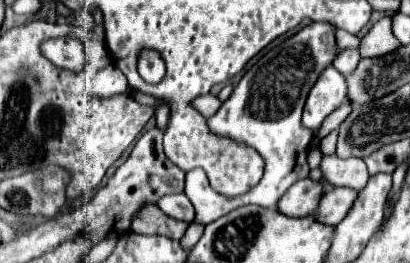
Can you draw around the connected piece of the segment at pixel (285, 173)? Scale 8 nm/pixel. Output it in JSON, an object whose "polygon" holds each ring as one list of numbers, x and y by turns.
{"polygon":[[318,22,302,28,298,34,284,40,280,46,274,46,268,50,238,82,234,92,214,116,208,118,208,128,216,136,226,136,234,142,240,142,244,146,254,148,264,158,264,178,252,188,250,192,238,196,238,198,224,198,222,194,216,194,212,186,208,184,208,176,202,168,194,168,188,172,186,178,186,194,192,202,196,216,194,222,206,226,220,216,246,206,262,206,262,208,274,208,280,196,298,180,306,178,308,168,308,146,314,138,312,130,302,126,302,108,308,98,310,88,322,74,322,70,332,64,334,60,334,28]]}

